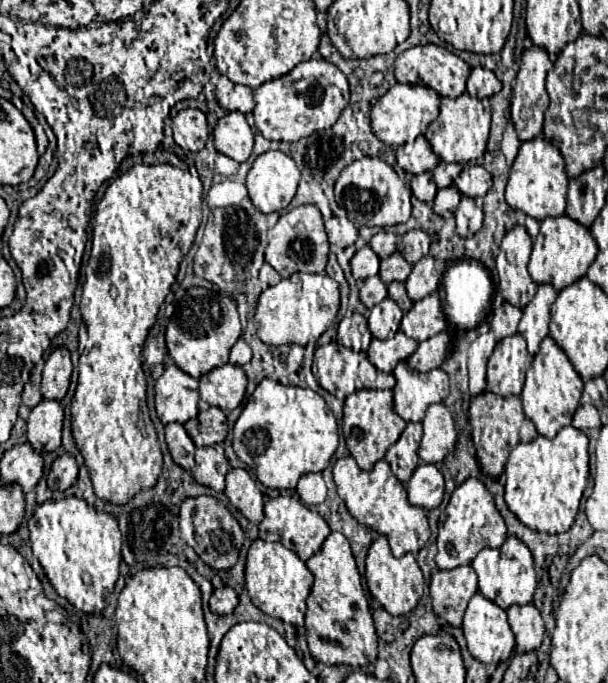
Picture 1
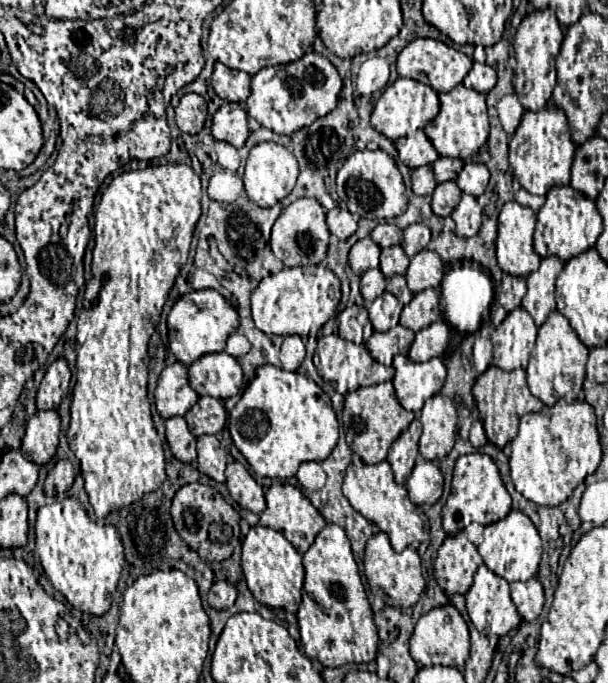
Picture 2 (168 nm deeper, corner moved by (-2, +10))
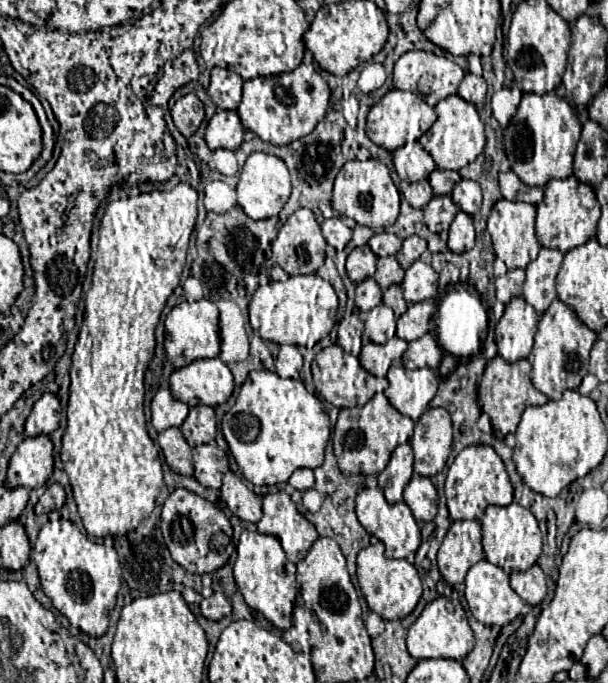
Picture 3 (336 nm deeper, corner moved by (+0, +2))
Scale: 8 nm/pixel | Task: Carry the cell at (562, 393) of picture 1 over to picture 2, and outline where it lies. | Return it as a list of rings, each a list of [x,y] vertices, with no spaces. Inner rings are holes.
[[[552,310],[550,316],[546,318],[546,322],[538,328],[536,346],[534,346],[534,352],[530,354],[530,362],[526,368],[530,392],[536,398],[540,398],[546,406],[552,406],[560,398],[560,392],[556,390],[554,380],[556,380],[556,376],[562,376],[562,378],[568,378],[568,388],[566,388],[566,394],[562,394],[562,396],[566,400],[576,400],[582,390],[582,382],[586,378],[586,360],[588,360],[588,348],[582,344],[582,340],[570,326],[568,318],[562,316],[558,310]]]

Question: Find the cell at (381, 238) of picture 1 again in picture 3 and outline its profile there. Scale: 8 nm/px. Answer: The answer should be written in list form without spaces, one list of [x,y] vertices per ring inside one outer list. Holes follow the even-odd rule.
[[[380,232],[380,234],[374,234],[370,238],[368,246],[372,248],[372,252],[376,256],[390,256],[390,254],[396,254],[400,250],[402,240],[392,232]]]

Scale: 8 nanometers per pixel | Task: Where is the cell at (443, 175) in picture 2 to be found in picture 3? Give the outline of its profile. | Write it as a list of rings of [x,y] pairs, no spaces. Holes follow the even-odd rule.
[[[434,170],[428,176],[428,180],[430,180],[430,186],[432,186],[434,194],[444,196],[444,194],[452,194],[452,188],[460,180],[460,174],[452,172],[452,170]]]

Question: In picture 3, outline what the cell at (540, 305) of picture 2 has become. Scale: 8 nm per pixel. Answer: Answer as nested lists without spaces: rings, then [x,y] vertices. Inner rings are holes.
[[[542,248],[538,258],[526,266],[526,282],[522,288],[524,300],[534,306],[538,318],[548,310],[556,298],[556,274],[560,270],[564,254],[560,250]]]

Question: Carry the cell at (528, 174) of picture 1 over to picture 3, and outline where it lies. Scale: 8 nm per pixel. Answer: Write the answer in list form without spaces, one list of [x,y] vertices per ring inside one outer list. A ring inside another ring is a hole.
[[[554,92],[544,96],[522,94],[518,112],[504,130],[504,146],[512,172],[530,188],[542,188],[552,178],[568,178],[580,130],[578,114],[564,98],[558,98]]]

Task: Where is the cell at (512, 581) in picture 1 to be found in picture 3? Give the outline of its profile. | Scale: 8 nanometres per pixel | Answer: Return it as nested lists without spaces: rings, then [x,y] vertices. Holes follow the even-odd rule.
[[[512,502],[508,506],[488,506],[484,516],[480,518],[482,526],[482,548],[484,548],[484,558],[490,564],[496,564],[498,568],[504,568],[504,572],[526,572],[536,564],[540,552],[542,552],[542,534],[538,528],[538,522],[534,514],[520,504]]]

